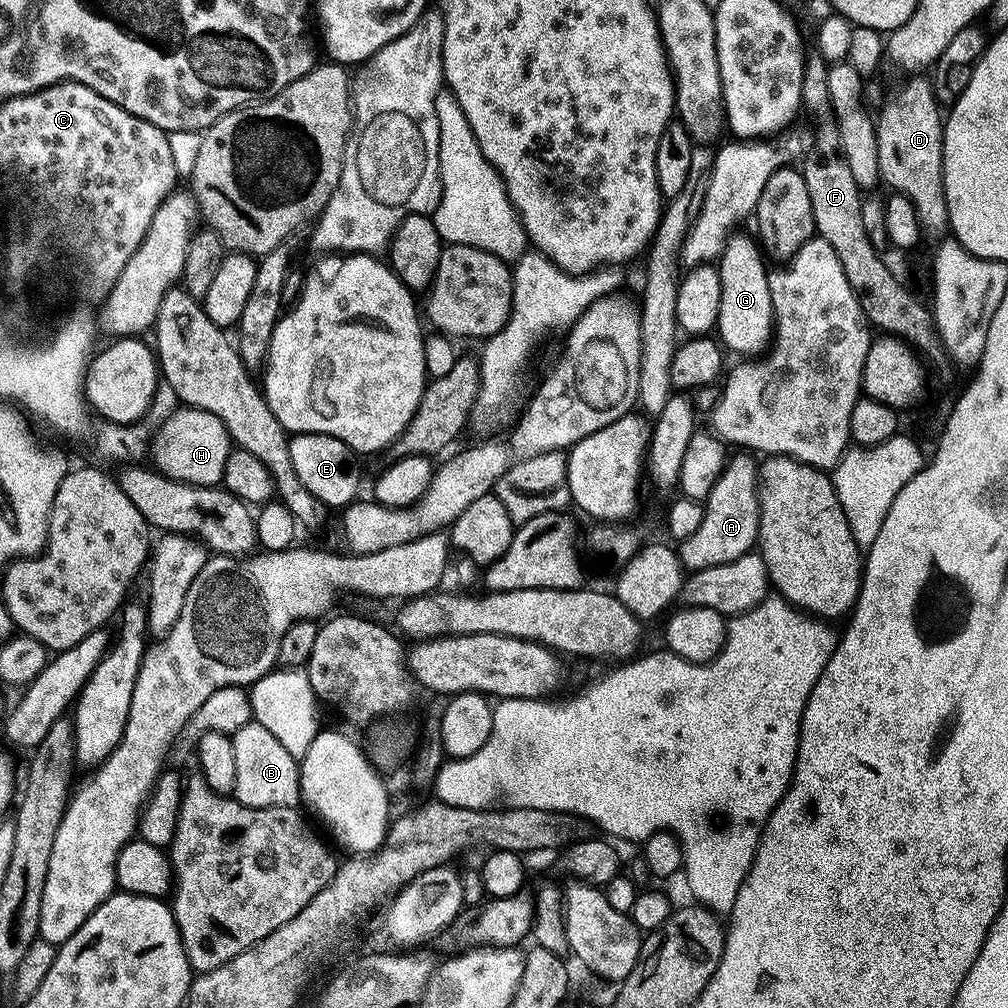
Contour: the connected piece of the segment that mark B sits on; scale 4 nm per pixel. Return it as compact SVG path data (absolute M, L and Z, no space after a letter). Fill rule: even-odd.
M251 720L232 734L236 780L234 798L251 808L297 807L301 801L299 761L265 726Z

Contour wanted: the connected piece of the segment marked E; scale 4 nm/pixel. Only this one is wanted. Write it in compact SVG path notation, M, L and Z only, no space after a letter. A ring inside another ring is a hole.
M297 432L289 439L290 462L294 462L294 474L302 478L302 486L314 494L329 509L343 510L357 499L360 492L360 464L357 453L346 442L326 434Z

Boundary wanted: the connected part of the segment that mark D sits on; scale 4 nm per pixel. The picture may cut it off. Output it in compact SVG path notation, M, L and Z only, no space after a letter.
M908 78L889 98L875 117L879 179L892 187L898 196L905 196L918 214L920 231L925 237L949 235L948 207L944 193L944 121L941 105L932 92L928 78Z

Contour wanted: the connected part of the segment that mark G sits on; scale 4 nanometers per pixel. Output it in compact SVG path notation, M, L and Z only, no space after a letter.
M729 235L724 252L718 261L722 298L718 302L715 331L720 332L719 343L729 353L737 352L740 358L756 358L774 339L772 299L768 285L769 269L764 268L764 262L760 258L761 245L751 235L750 237L736 235Z

